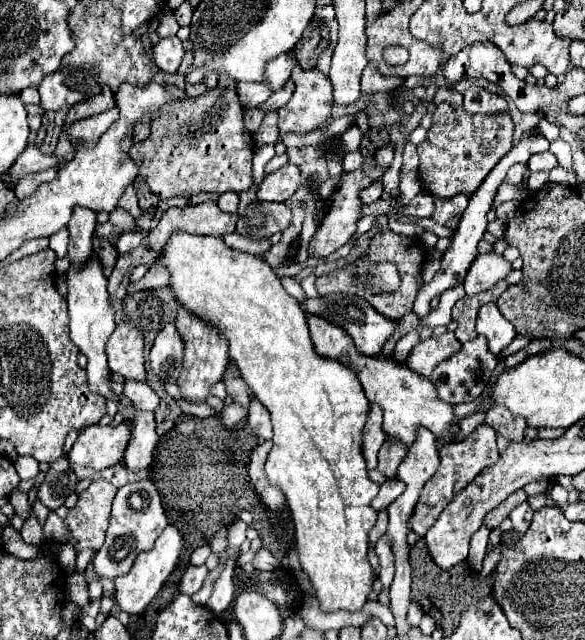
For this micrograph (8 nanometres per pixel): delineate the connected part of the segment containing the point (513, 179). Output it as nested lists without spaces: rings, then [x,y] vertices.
[[[514,164],[514,166],[508,170],[506,180],[508,180],[510,184],[520,184],[520,182],[524,180],[524,176],[526,176],[526,170],[528,170],[526,164]]]

